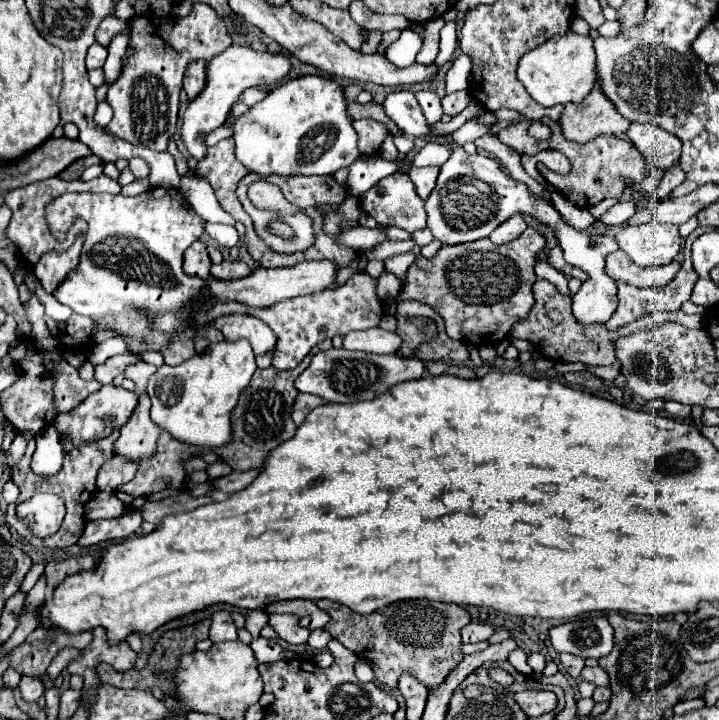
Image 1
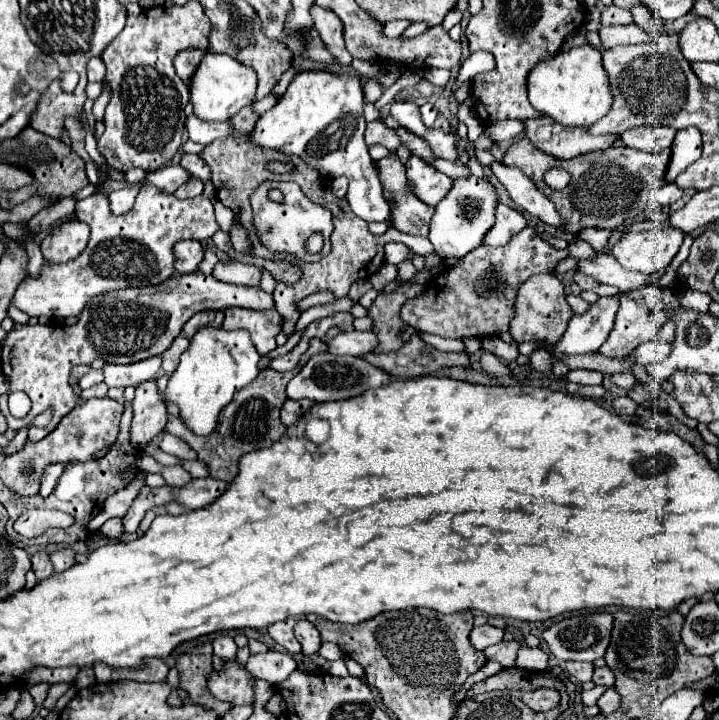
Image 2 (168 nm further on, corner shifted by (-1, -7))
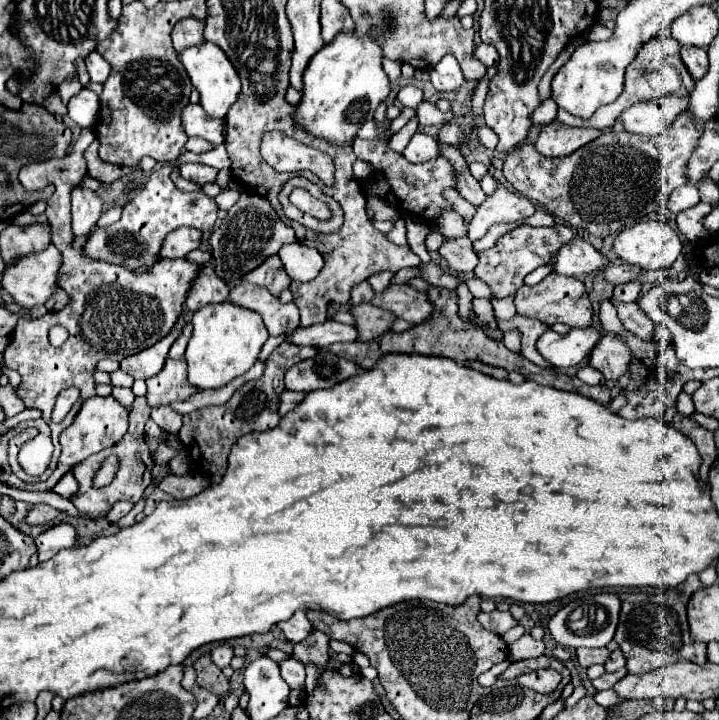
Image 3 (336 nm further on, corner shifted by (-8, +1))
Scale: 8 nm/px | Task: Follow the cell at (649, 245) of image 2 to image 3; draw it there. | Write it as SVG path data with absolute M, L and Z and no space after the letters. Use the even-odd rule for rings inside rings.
M640 221L614 237L612 251L624 263L646 271L670 267L682 251L680 235L662 221Z

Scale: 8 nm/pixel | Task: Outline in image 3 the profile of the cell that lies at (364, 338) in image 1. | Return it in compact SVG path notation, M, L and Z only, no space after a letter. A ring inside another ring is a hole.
M328 319L326 323L320 325L312 325L312 327L298 327L296 331L286 331L284 339L294 343L294 345L310 345L310 347L328 347L334 343L346 343L346 341L354 341L356 335L356 327L354 325L342 325L336 323L332 319Z

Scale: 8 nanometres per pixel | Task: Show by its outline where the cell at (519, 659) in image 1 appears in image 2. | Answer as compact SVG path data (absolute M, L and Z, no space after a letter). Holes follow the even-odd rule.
M511 641L511 643L499 643L499 645L491 645L487 649L483 649L483 655L487 659L493 659L493 661L499 661L503 667L515 667L515 659L517 659L517 641Z

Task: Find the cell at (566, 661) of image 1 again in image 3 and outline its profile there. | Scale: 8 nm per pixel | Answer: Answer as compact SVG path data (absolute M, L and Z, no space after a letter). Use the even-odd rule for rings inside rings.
M600 647L600 649L578 649L578 663L582 667L590 667L594 663L606 663L608 655L610 655L610 649L608 647Z

